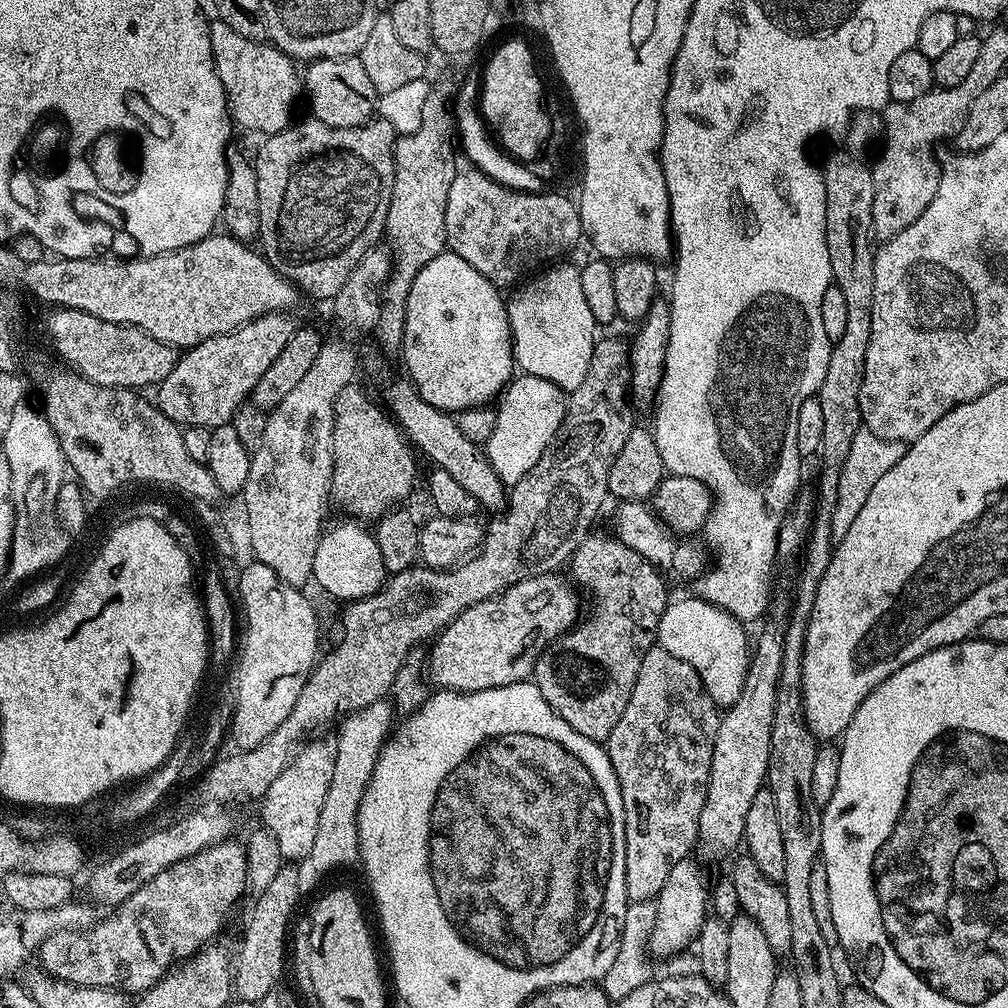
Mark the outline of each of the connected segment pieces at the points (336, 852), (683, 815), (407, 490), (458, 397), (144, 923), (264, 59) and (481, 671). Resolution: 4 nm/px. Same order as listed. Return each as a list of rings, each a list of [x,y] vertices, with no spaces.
[[[382,699],[347,713],[339,721],[340,736],[335,737],[334,774],[330,777],[330,790],[326,790],[326,802],[322,802],[322,814],[318,814],[318,834],[314,834],[314,846],[310,846],[310,854],[304,857],[298,868],[298,879],[305,889],[314,887],[319,876],[359,861],[358,806],[362,794],[366,794],[366,786],[374,774],[385,739],[393,731],[392,716],[393,705]]]
[[[659,646],[646,650],[642,666],[638,666],[638,678],[634,678],[634,690],[630,690],[630,702],[626,702],[622,718],[618,718],[606,741],[606,751],[622,790],[626,826],[626,894],[629,901],[655,901],[662,886],[666,886],[666,878],[670,878],[670,870],[674,870],[678,862],[689,859],[697,847],[700,839],[698,822],[706,802],[714,738],[718,734],[720,718],[718,705],[704,689],[694,666],[682,662],[682,658],[674,658],[674,654]]]
[[[355,383],[346,385],[334,402],[334,466],[330,496],[345,517],[357,522],[375,522],[411,494],[416,484],[416,460],[412,457],[413,445],[396,421],[379,403],[376,405],[356,387]]]
[[[451,250],[438,254],[422,270],[410,286],[404,315],[404,364],[408,367],[407,379],[416,385],[418,394],[438,410],[455,414],[467,408],[491,405],[507,387],[514,376],[512,358],[512,331],[508,309],[501,289],[491,284],[466,258],[458,258]]]
[[[232,838],[223,840],[221,844],[215,844],[214,846],[210,846],[204,852],[199,852],[198,854],[194,854],[190,858],[186,858],[182,862],[178,862],[177,864],[175,864],[174,866],[170,866],[166,870],[162,870],[162,874],[158,874],[157,876],[155,876],[153,880],[151,880],[150,882],[146,882],[138,890],[134,890],[134,894],[130,894],[130,898],[126,898],[125,900],[122,901],[121,904],[115,905],[115,907],[113,907],[111,911],[109,911],[112,913],[110,913],[109,916],[105,918],[105,920],[103,917],[103,919],[101,919],[99,922],[93,924],[91,928],[87,930],[73,930],[71,932],[55,932],[54,934],[50,936],[50,938],[42,941],[42,943],[39,946],[39,949],[38,949],[38,960],[40,956],[39,967],[43,969],[43,971],[47,972],[49,976],[53,976],[53,978],[56,980],[69,980],[70,983],[77,984],[78,986],[82,986],[83,988],[114,988],[125,994],[133,994],[132,992],[136,992],[135,994],[143,994],[143,993],[149,992],[150,989],[154,987],[154,985],[156,985],[156,983],[158,983],[158,981],[160,981],[160,979],[168,973],[168,970],[170,968],[174,968],[176,967],[177,964],[183,961],[189,960],[189,958],[193,956],[194,953],[200,951],[200,949],[203,948],[205,944],[213,943],[213,941],[215,941],[217,937],[219,937],[216,935],[218,935],[219,932],[223,930],[224,923],[226,923],[228,920],[228,915],[230,915],[231,912],[235,910],[236,903],[238,903],[239,900],[243,898],[243,896],[246,896],[248,879],[246,878],[246,854],[244,853],[244,844],[240,842],[238,842],[238,844],[235,844],[234,841],[235,839],[232,839]]]
[[[217,18],[209,23],[208,33],[214,66],[224,87],[233,121],[239,127],[241,124],[263,134],[280,132],[289,127],[294,120],[292,111],[296,108],[296,99],[302,96],[302,76],[299,71],[296,73],[297,65],[292,57],[271,43],[242,37]]]
[[[548,572],[544,576],[526,578],[514,586],[510,586],[497,596],[491,596],[489,600],[478,602],[458,618],[454,618],[444,627],[444,631],[435,637],[430,651],[426,656],[426,668],[430,673],[430,680],[437,689],[449,692],[477,692],[478,690],[490,690],[501,688],[511,684],[525,683],[535,673],[538,658],[544,653],[545,648],[563,636],[574,627],[581,619],[582,604],[577,589],[567,579],[566,581],[556,572]]]

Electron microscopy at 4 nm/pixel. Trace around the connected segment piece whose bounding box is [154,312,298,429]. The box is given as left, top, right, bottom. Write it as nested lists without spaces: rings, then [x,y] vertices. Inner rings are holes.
[[[268,312],[264,316],[246,322],[233,332],[218,334],[214,338],[206,338],[194,348],[189,348],[177,359],[174,370],[166,374],[166,378],[155,389],[154,403],[166,418],[170,418],[181,426],[214,429],[229,423],[236,411],[251,397],[254,386],[258,386],[258,378],[266,374],[270,362],[282,354],[286,342],[296,333],[297,321],[291,320],[288,312]]]

